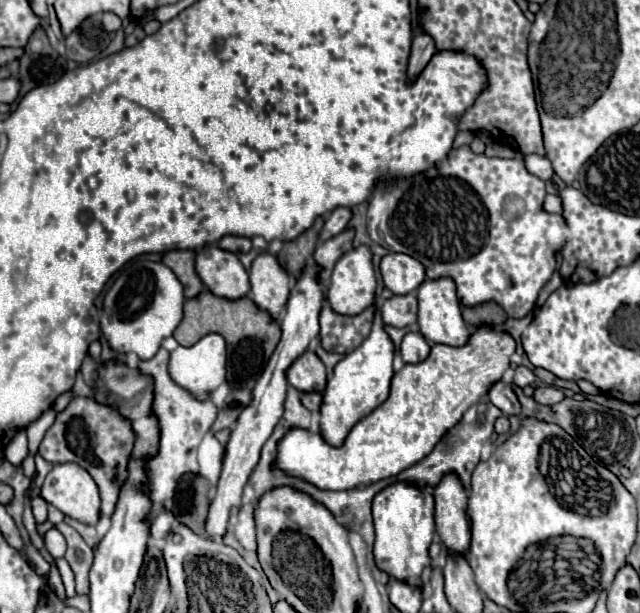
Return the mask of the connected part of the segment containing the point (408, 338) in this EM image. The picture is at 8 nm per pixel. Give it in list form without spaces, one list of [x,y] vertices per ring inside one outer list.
[[[408,332],[400,344],[400,356],[408,364],[426,360],[428,352],[430,352],[430,344],[420,332]]]

